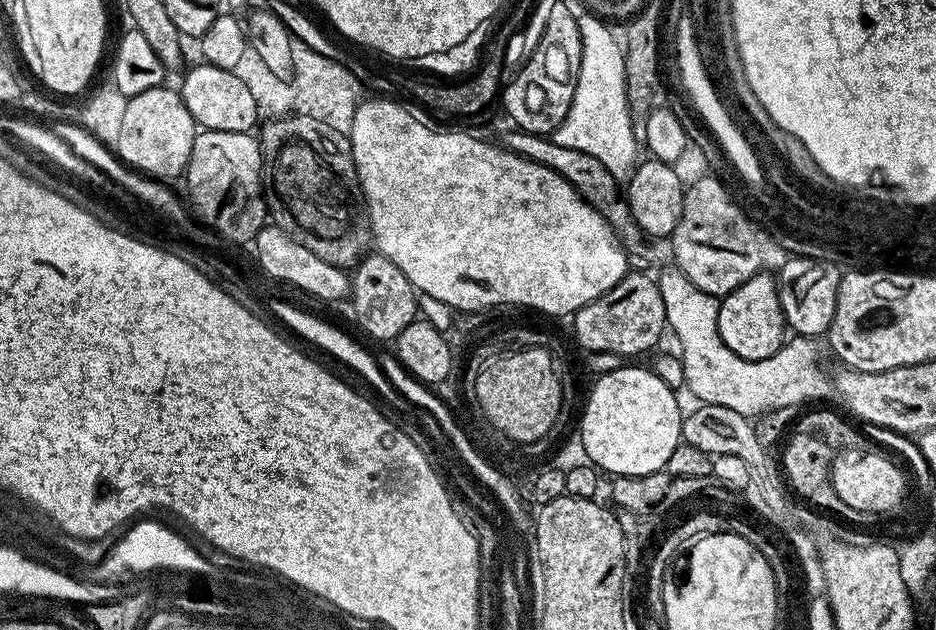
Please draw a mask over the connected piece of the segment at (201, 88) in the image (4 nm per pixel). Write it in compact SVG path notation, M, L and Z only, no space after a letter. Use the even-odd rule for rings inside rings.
M203 62L197 64L197 68L192 68L185 74L184 85L179 85L178 88L186 110L190 110L197 125L201 129L252 132L257 127L258 109L254 102L254 94L250 94L246 82L242 82L242 78L238 78L235 71L227 68Z

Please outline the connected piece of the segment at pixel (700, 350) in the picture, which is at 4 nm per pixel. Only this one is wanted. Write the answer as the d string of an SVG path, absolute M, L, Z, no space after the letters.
M668 266L658 276L662 306L666 310L666 324L682 342L681 362L684 364L687 391L697 396L699 403L726 406L749 418L759 418L766 412L795 409L807 400L820 402L823 396L832 396L834 384L820 365L817 341L811 336L793 335L770 358L747 360L738 358L734 350L722 342L718 334L720 300L698 290L675 266Z

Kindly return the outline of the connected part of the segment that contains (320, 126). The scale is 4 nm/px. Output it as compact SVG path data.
M284 114L269 120L272 121L264 129L259 129L258 139L267 175L272 175L273 190L284 196L284 204L293 222L316 239L311 241L310 247L314 254L318 254L318 258L330 262L330 266L355 269L370 248L370 217L367 203L360 199L364 191L352 157L352 143L348 141L347 135L303 114Z

